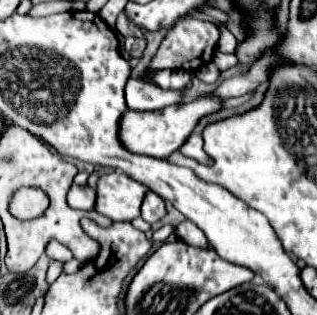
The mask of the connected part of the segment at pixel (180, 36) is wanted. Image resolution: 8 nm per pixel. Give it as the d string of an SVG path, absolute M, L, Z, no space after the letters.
M187 17L187 19L181 19L169 33L167 37L163 39L161 47L157 49L157 53L153 55L151 63L145 67L145 71L139 75L141 81L149 83L151 81L151 75L159 69L187 69L187 71L195 71L199 69L201 65L205 65L207 61L211 61L213 53L217 51L217 41L219 41L219 27L213 25L213 23L207 23L207 21L199 21L199 19L193 19L193 17Z

